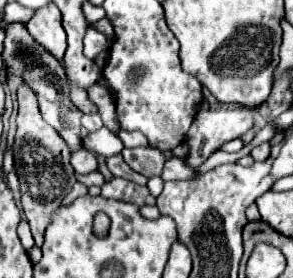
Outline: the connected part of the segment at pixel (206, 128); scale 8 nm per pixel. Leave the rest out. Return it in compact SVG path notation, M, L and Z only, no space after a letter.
M237 106L235 110L199 112L187 134L187 144L191 146L187 164L191 168L201 166L219 146L251 130L255 112L257 110L245 110L245 106Z

